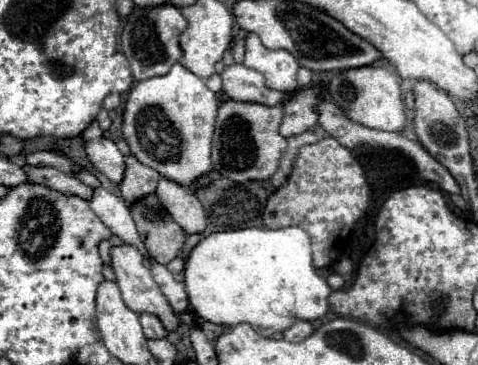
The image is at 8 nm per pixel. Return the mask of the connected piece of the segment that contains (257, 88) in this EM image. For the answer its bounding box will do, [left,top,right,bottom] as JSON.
[219,65,285,105]

